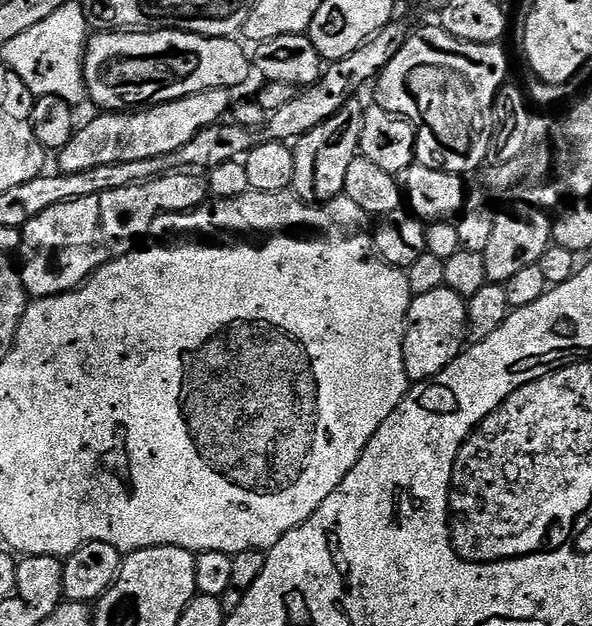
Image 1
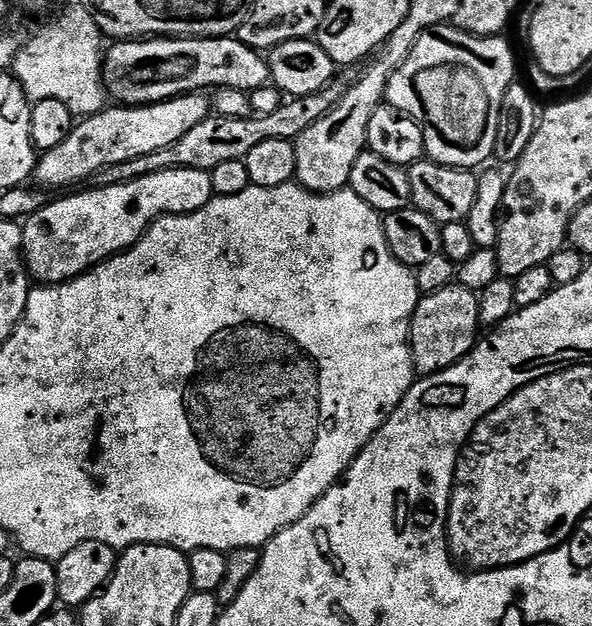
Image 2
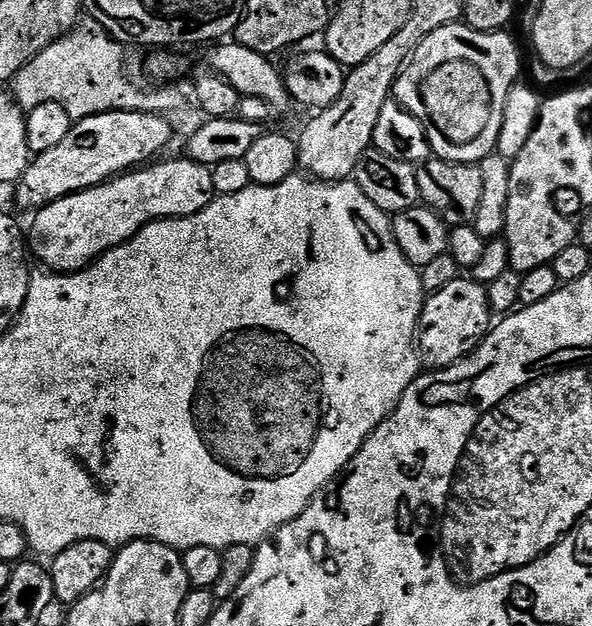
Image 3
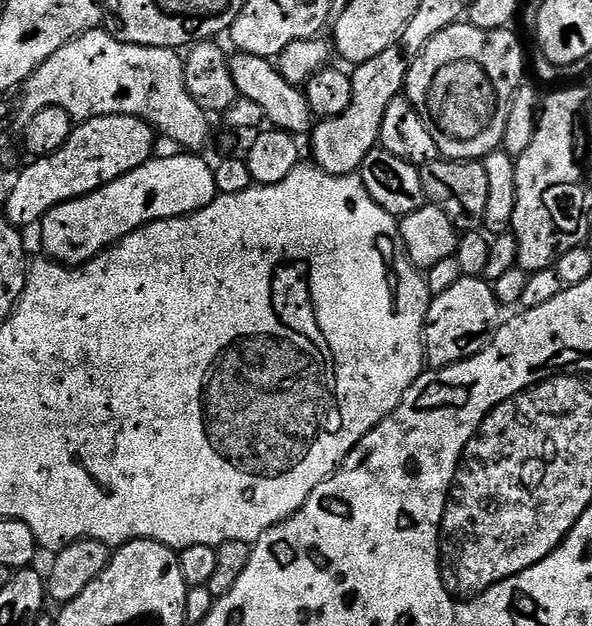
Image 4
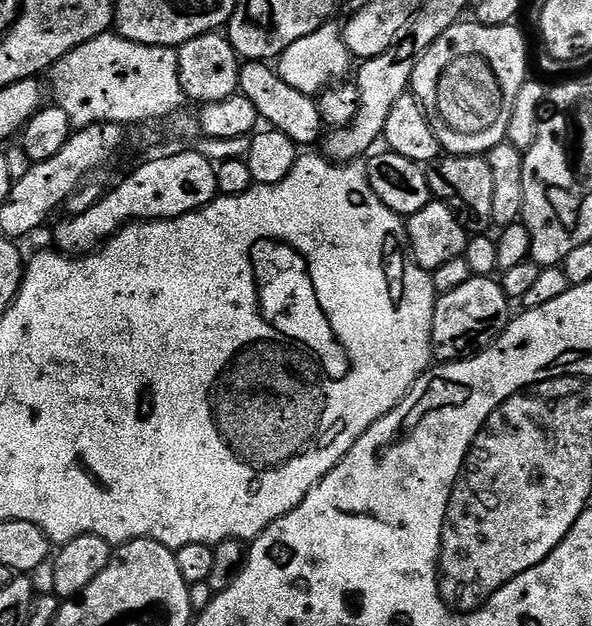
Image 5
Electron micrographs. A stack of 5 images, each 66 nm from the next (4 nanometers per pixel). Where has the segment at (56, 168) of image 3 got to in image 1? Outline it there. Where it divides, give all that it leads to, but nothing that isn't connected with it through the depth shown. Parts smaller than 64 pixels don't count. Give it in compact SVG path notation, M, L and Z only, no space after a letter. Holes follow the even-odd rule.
M215 88L214 90L202 90L198 94L190 94L181 100L166 102L165 104L153 104L139 110L125 110L122 112L108 112L96 114L89 124L81 123L76 133L66 142L66 146L59 149L61 173L81 172L90 170L94 166L110 166L122 162L138 162L138 158L158 158L171 152L177 152L186 142L190 142L202 130L221 123L229 115L234 103L234 96L227 88Z

